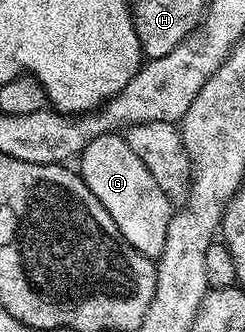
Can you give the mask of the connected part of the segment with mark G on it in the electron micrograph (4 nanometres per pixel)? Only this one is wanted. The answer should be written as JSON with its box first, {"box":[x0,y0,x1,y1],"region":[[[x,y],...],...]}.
{"box":[77,132,173,258],"region":[[[114,132],[93,139],[79,154],[77,163],[81,179],[110,213],[125,242],[144,256],[160,258],[172,219],[173,203],[159,188],[143,161],[127,145],[124,136]]]}

